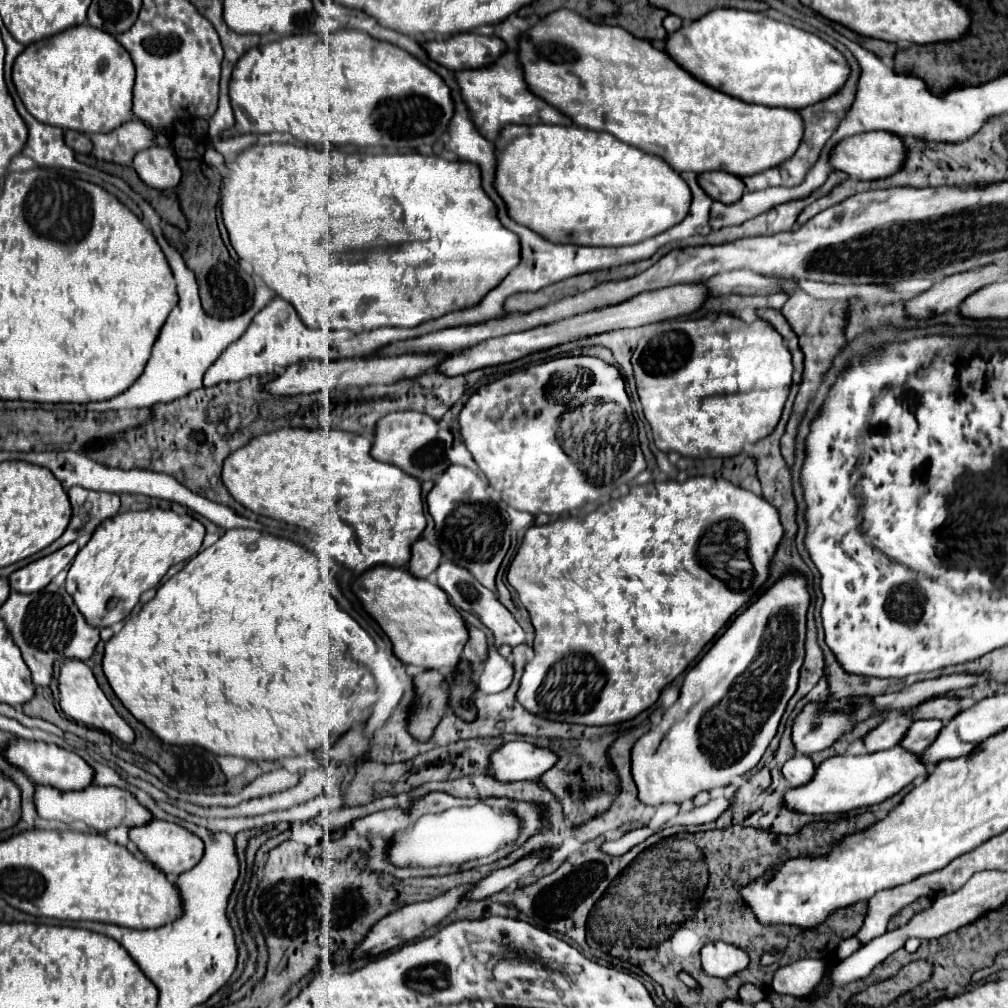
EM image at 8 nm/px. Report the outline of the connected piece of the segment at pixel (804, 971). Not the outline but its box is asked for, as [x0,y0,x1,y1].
[772,960,826,998]

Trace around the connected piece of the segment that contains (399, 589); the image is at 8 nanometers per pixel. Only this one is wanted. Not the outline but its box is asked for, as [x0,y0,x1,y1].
[352,566,468,672]

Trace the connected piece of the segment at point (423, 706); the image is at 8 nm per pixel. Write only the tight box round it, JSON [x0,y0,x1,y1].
[408,672,448,742]

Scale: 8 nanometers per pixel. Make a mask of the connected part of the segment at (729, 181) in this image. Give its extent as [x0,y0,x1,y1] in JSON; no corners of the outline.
[698,172,744,204]

